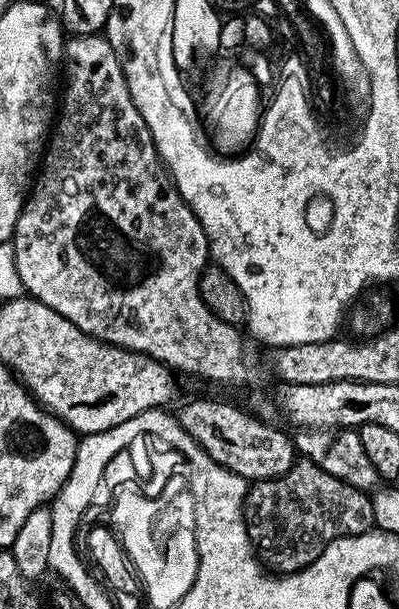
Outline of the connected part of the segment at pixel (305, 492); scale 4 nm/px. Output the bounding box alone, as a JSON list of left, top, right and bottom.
[245,459,374,575]

